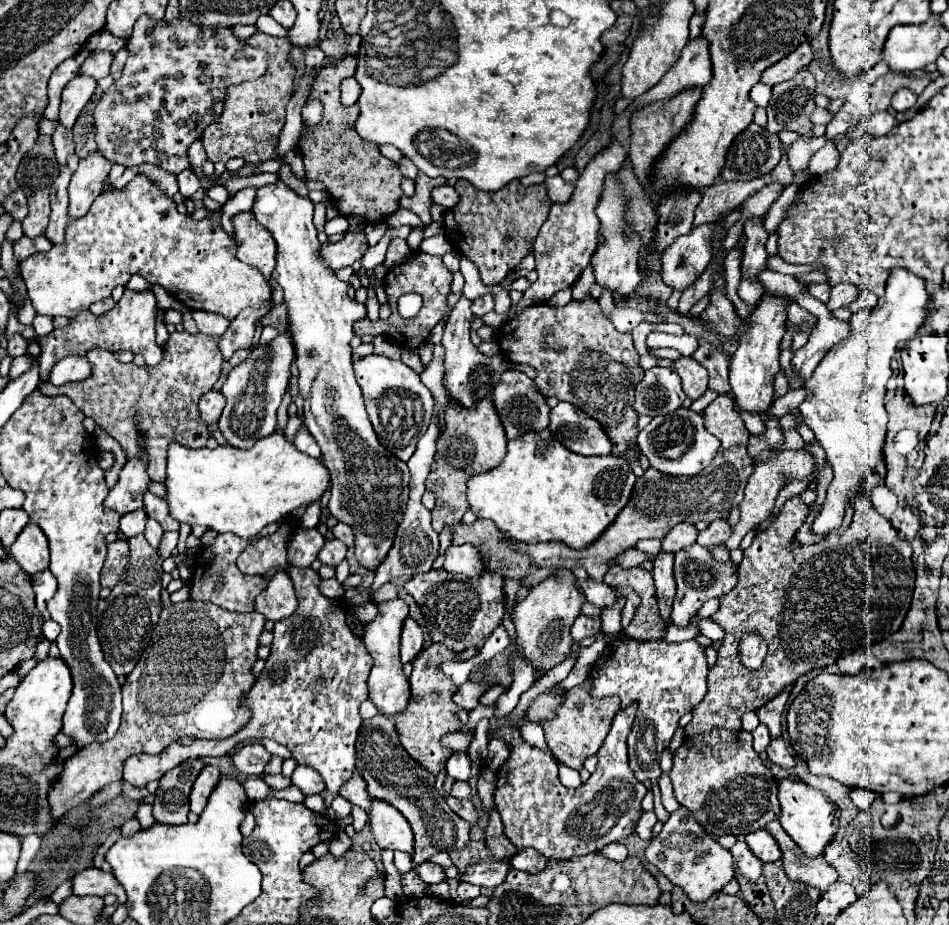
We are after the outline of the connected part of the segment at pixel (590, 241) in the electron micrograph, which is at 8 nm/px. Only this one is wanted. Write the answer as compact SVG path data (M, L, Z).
M614 142L610 148L606 148L602 154L598 154L586 166L584 174L576 182L576 192L574 192L572 200L566 202L566 204L554 204L548 220L544 222L544 226L540 228L540 232L536 236L534 258L536 258L538 280L524 292L524 296L518 304L510 306L508 312L498 314L498 312L492 310L492 312L482 316L482 324L490 326L490 328L500 328L504 322L518 316L524 308L550 300L552 294L556 294L558 290L570 288L578 280L580 272L588 266L590 256L596 248L596 234L598 234L598 228L600 228L600 220L598 220L594 208L598 204L598 196L600 196L600 190L602 190L602 184L604 184L604 176L608 172L616 172L622 166L624 160L626 160L624 146L620 142Z

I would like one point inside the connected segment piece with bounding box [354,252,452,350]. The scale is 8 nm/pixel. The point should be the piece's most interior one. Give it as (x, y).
(426, 275)

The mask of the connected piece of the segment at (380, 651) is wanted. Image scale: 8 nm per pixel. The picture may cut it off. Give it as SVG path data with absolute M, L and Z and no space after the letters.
M394 598L388 602L378 602L376 608L378 608L378 614L372 622L364 626L364 636L362 636L366 650L374 658L374 666L368 678L368 688L370 688L370 700L374 702L374 706L386 716L394 716L394 712L402 712L402 708L408 706L408 698L410 698L410 682L402 672L402 662L398 654L402 624L408 616L408 604L402 598Z

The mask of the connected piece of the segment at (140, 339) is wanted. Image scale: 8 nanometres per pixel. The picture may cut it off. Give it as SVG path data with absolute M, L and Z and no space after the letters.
M124 290L124 296L116 302L116 306L102 316L92 316L92 312L80 312L80 316L76 316L66 328L56 328L52 334L38 338L40 346L42 346L40 382L48 382L50 370L58 360L62 360L70 354L86 356L86 350L94 348L94 346L106 348L110 352L132 350L134 354L142 354L146 358L148 366L156 366L162 360L162 348L158 348L154 342L156 312L158 312L156 298L150 290L144 290L144 292Z

